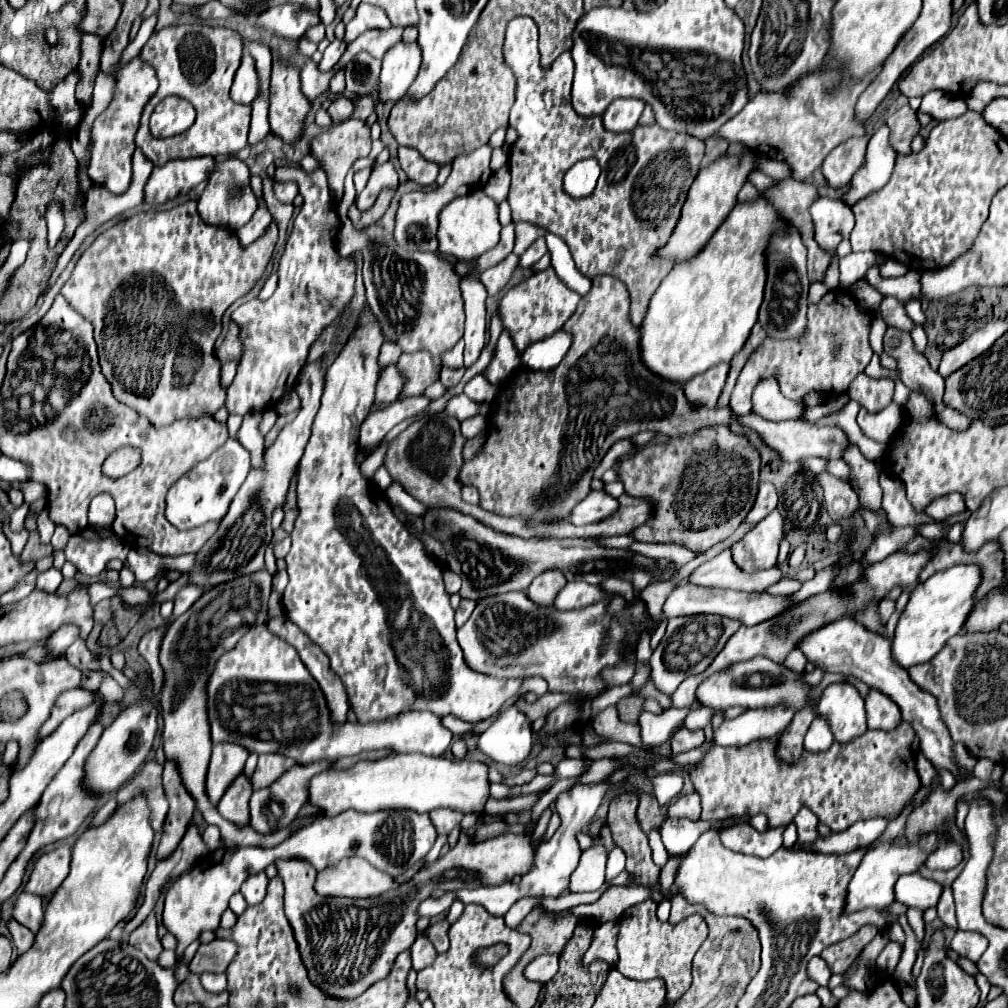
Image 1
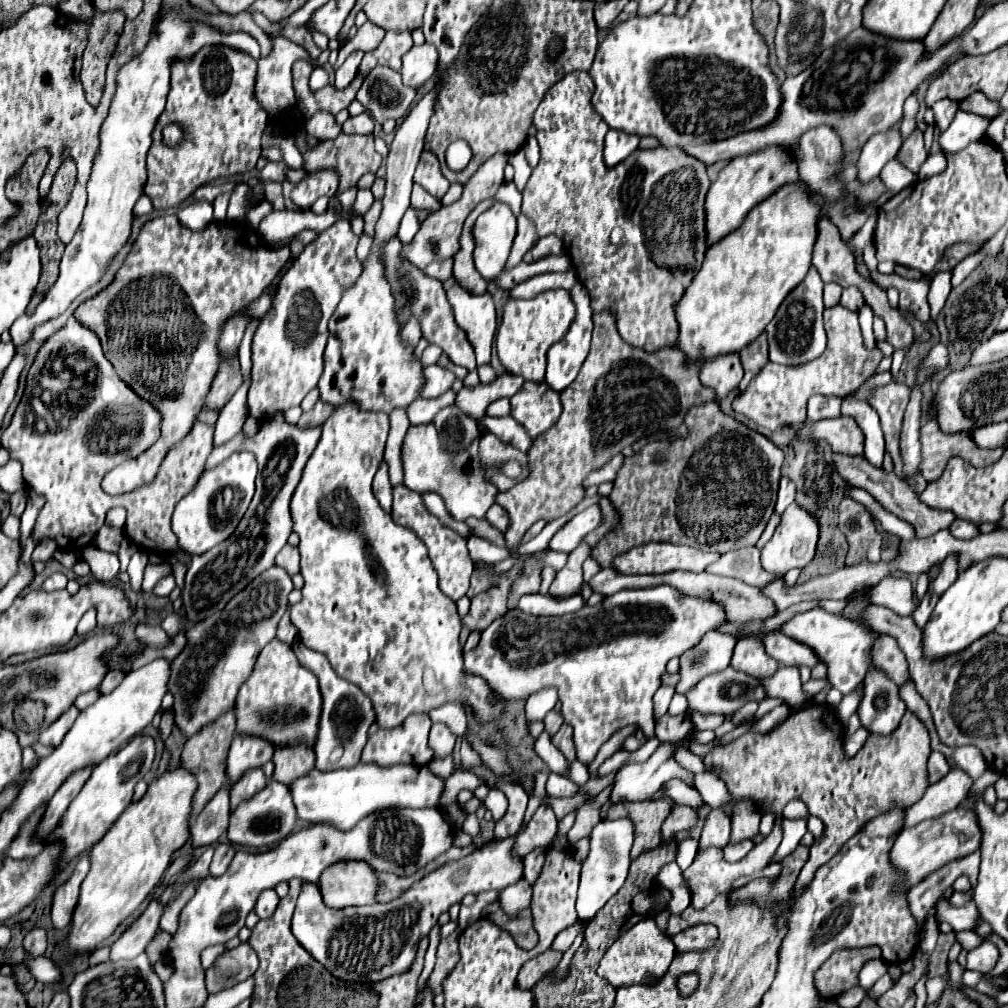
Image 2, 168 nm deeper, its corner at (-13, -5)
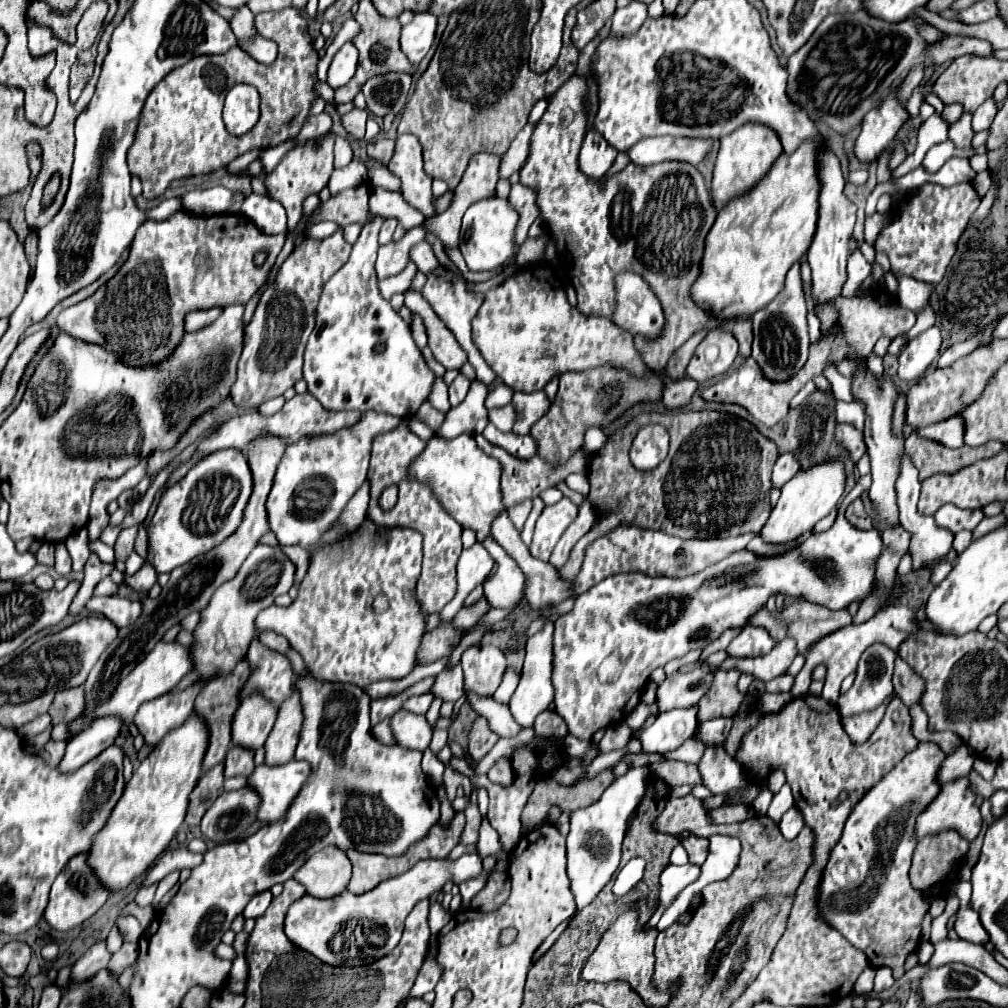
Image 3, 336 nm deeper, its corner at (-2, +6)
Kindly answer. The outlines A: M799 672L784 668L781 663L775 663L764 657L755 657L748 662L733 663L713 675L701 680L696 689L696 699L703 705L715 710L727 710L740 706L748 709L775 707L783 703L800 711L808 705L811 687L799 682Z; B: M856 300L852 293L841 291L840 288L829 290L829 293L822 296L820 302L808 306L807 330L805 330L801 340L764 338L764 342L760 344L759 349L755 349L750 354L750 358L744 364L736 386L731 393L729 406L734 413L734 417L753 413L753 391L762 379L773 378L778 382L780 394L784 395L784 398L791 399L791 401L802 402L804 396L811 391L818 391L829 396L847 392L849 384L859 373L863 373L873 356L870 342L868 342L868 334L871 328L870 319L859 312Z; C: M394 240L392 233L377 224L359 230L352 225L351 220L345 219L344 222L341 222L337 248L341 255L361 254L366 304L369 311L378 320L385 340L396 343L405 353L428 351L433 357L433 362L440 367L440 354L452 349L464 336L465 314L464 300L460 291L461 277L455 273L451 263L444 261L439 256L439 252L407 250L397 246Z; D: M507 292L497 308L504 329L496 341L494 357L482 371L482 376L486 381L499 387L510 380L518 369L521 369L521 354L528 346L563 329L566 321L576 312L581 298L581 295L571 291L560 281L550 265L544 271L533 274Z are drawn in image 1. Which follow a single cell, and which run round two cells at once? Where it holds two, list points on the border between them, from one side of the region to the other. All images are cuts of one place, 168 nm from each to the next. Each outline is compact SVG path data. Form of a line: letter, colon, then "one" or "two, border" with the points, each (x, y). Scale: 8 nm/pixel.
A: one
B: one
C: one
D: two, border (503, 331), (507, 332), (512, 345), (520, 354)

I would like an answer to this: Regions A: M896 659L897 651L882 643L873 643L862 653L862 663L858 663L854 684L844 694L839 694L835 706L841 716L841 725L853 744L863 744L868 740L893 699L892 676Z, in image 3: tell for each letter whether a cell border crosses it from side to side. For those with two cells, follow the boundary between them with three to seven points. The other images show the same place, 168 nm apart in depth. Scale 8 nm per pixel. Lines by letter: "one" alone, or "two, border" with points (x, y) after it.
A: two, border (893, 695), (890, 694), (878, 706), (870, 710), (841, 717)

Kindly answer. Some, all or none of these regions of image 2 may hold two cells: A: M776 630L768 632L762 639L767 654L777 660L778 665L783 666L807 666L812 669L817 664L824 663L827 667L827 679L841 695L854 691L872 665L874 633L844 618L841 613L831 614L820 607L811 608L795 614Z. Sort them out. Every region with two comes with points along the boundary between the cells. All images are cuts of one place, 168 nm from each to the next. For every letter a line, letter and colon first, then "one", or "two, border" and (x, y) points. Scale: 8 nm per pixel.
A: two, border (777, 631), (808, 645), (822, 662)

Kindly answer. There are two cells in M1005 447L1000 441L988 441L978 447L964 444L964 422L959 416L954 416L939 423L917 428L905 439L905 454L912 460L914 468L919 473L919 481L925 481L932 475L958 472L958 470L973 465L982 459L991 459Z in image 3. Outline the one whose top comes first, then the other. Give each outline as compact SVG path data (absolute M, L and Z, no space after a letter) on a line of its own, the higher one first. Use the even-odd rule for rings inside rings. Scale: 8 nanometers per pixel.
M954 416L939 423L917 428L918 437L934 440L949 448L960 448L964 445L964 422L959 416Z
M915 432L905 439L905 454L918 471L919 481L925 481L937 474L951 475L977 461L991 459L998 455L1003 447L1005 444L993 440L978 447L964 444L954 449L934 440L918 437Z

